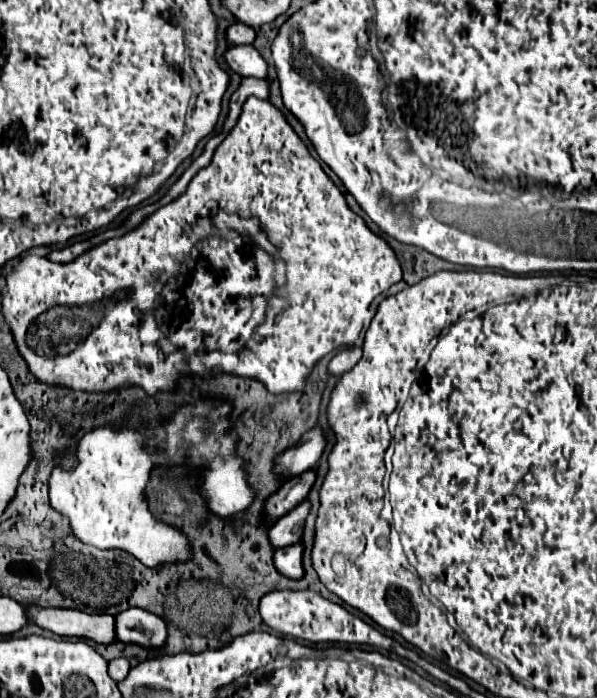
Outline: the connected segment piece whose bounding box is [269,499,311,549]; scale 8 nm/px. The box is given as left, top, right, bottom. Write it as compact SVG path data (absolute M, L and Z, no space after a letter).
M303 499L295 509L291 509L289 513L285 513L271 529L269 529L269 541L275 549L279 547L287 547L287 545L295 545L301 541L301 533L303 533L303 525L305 519L311 511L311 503L307 499Z

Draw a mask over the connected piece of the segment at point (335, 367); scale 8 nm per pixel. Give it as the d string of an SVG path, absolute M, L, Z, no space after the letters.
M347 347L343 351L339 351L331 363L329 363L329 373L341 377L345 371L349 371L357 361L361 359L361 347Z

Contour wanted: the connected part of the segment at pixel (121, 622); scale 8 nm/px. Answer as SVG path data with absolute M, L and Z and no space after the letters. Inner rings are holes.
M131 607L115 617L115 629L117 629L117 639L123 643L135 643L145 649L161 649L167 643L167 625L163 617ZM139 627L147 627L153 631L153 637L147 639L145 635L139 633Z

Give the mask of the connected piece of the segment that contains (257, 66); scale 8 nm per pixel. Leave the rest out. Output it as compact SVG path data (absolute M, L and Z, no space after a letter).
M235 45L225 53L225 59L229 67L243 77L267 79L267 63L253 45Z

